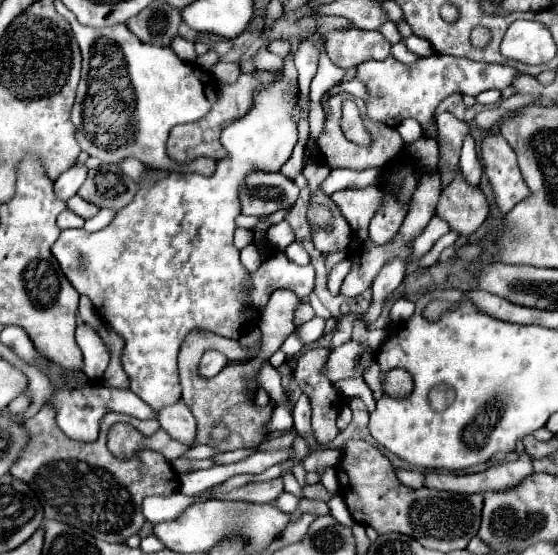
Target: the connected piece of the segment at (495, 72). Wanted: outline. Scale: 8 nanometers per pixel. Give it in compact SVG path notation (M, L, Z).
M432 54L428 58L418 58L414 64L402 64L394 56L384 60L366 60L366 64L356 66L356 80L360 80L370 98L366 102L366 114L370 120L396 128L404 118L414 118L422 124L424 134L438 138L438 128L434 122L436 106L450 94L472 94L478 96L486 90L504 90L512 84L518 72L512 66L474 62L456 56Z

